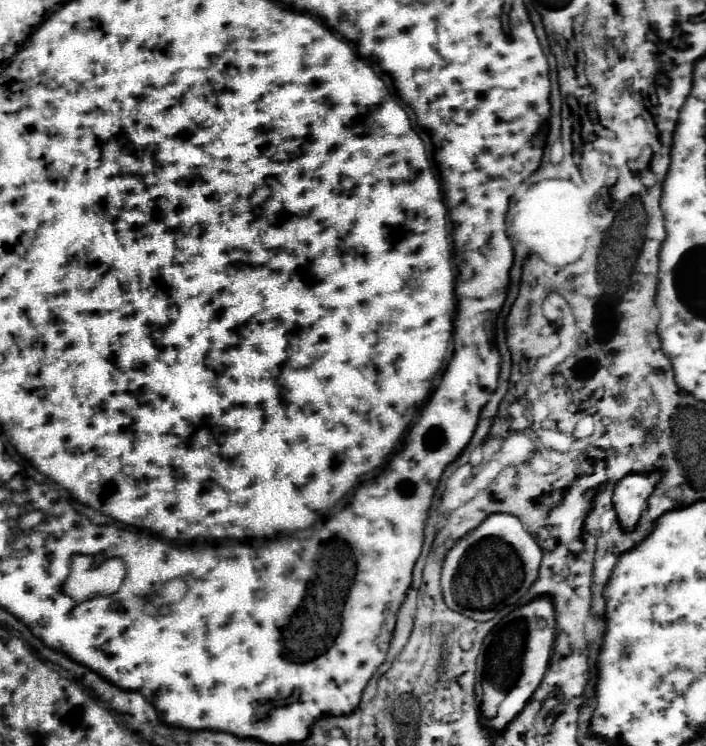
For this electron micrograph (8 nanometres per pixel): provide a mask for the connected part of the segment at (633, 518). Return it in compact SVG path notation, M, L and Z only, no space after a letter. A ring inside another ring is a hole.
M659 471L647 475L629 475L615 485L613 509L623 531L633 531L641 519L647 497L653 493L655 483L661 479Z

